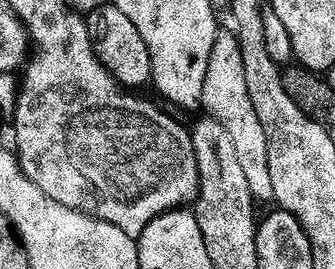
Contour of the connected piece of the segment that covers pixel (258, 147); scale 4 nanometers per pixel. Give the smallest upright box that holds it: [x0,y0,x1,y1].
[202,28,273,203]

